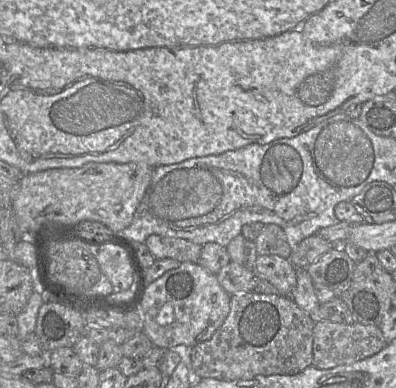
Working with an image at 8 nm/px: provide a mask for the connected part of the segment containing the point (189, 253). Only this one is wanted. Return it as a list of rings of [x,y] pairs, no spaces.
[[[152,234],[145,245],[156,260],[172,258],[179,262],[198,263],[202,246],[182,238]]]

